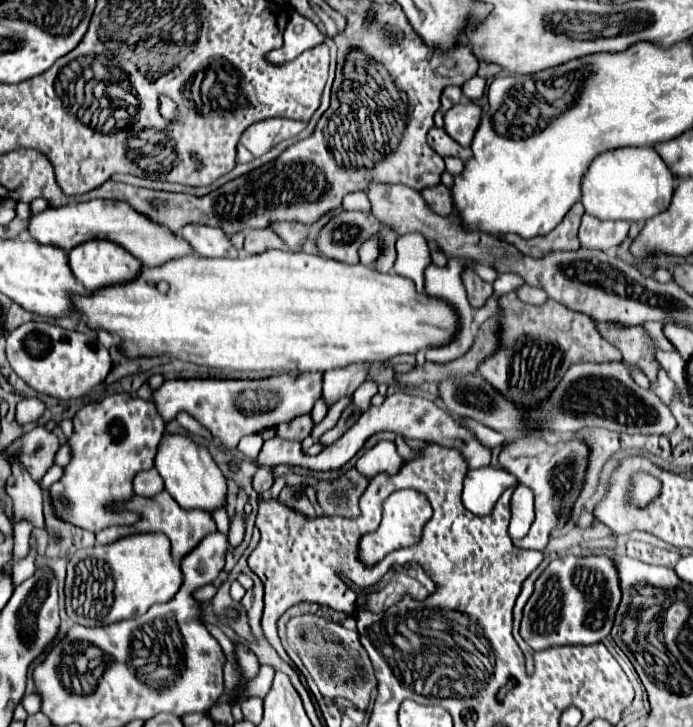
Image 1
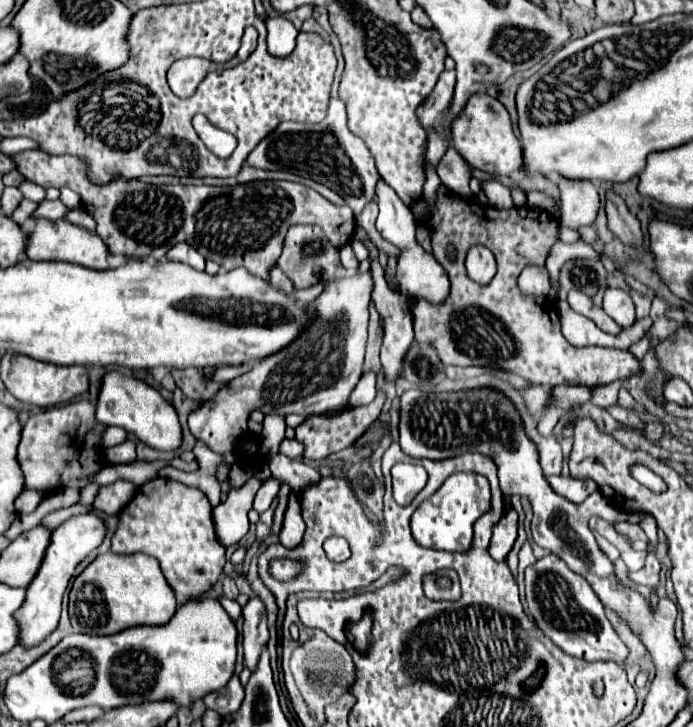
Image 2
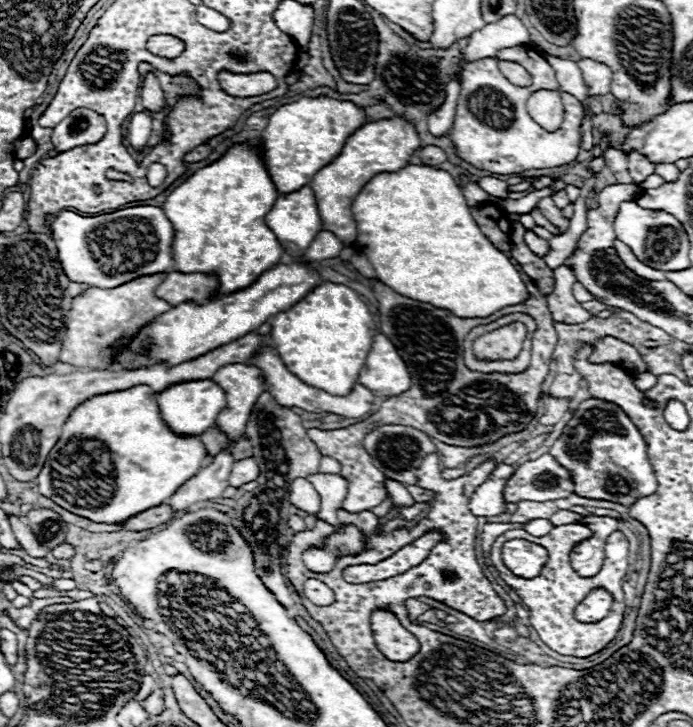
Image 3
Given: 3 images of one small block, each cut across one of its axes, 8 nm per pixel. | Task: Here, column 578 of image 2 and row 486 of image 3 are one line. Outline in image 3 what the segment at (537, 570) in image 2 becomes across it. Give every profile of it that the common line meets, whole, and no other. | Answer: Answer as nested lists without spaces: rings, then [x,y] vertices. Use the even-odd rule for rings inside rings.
[[[590,398],[578,404],[574,418],[562,436],[552,444],[550,454],[558,458],[574,480],[574,492],[584,498],[610,500],[632,506],[638,498],[650,496],[658,488],[656,474],[646,456],[646,442],[624,410],[612,402]]]

